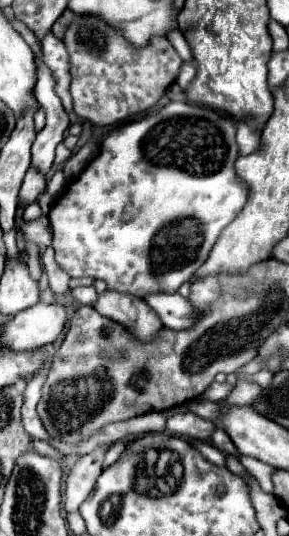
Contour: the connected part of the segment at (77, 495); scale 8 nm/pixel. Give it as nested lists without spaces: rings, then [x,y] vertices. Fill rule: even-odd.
[[[100,446],[94,452],[82,456],[72,468],[66,478],[66,512],[78,512],[80,504],[90,496],[94,484],[102,472],[102,460],[108,446]]]

